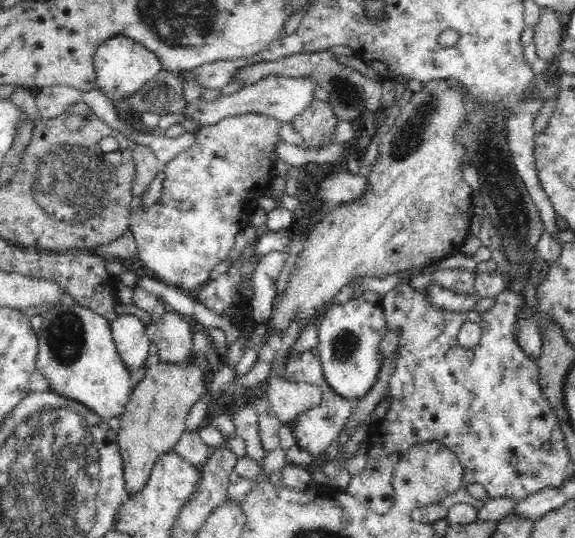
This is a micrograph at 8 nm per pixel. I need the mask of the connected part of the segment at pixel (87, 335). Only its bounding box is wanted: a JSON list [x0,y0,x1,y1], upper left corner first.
[37,304,134,419]

